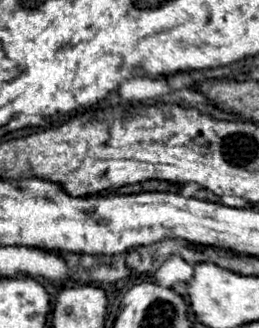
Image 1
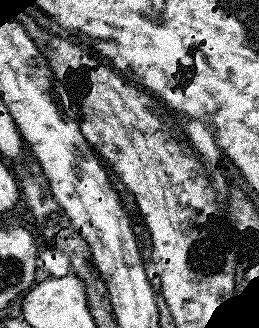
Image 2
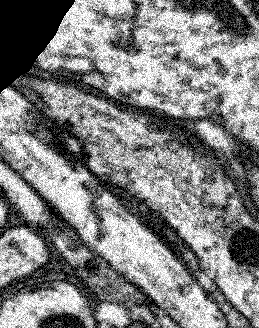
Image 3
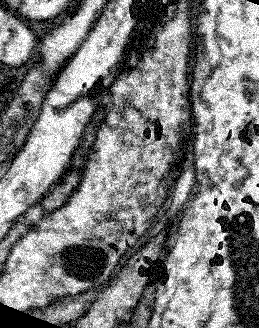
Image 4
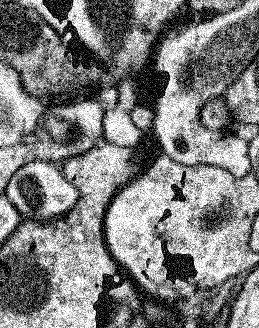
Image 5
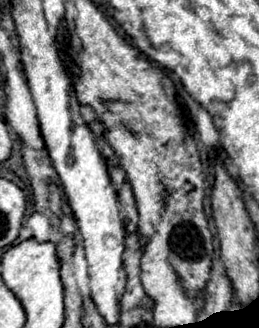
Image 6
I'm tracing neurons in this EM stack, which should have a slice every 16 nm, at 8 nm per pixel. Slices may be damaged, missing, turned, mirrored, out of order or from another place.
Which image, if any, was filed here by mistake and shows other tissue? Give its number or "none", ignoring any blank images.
5

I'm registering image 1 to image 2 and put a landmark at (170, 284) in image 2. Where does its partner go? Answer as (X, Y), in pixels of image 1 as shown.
(246, 190)

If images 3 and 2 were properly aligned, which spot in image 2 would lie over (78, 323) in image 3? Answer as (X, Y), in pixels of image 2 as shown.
(18, 266)

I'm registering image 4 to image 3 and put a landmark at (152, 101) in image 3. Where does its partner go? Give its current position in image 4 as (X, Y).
(203, 122)

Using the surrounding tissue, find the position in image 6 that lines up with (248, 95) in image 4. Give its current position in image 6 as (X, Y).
(189, 8)

